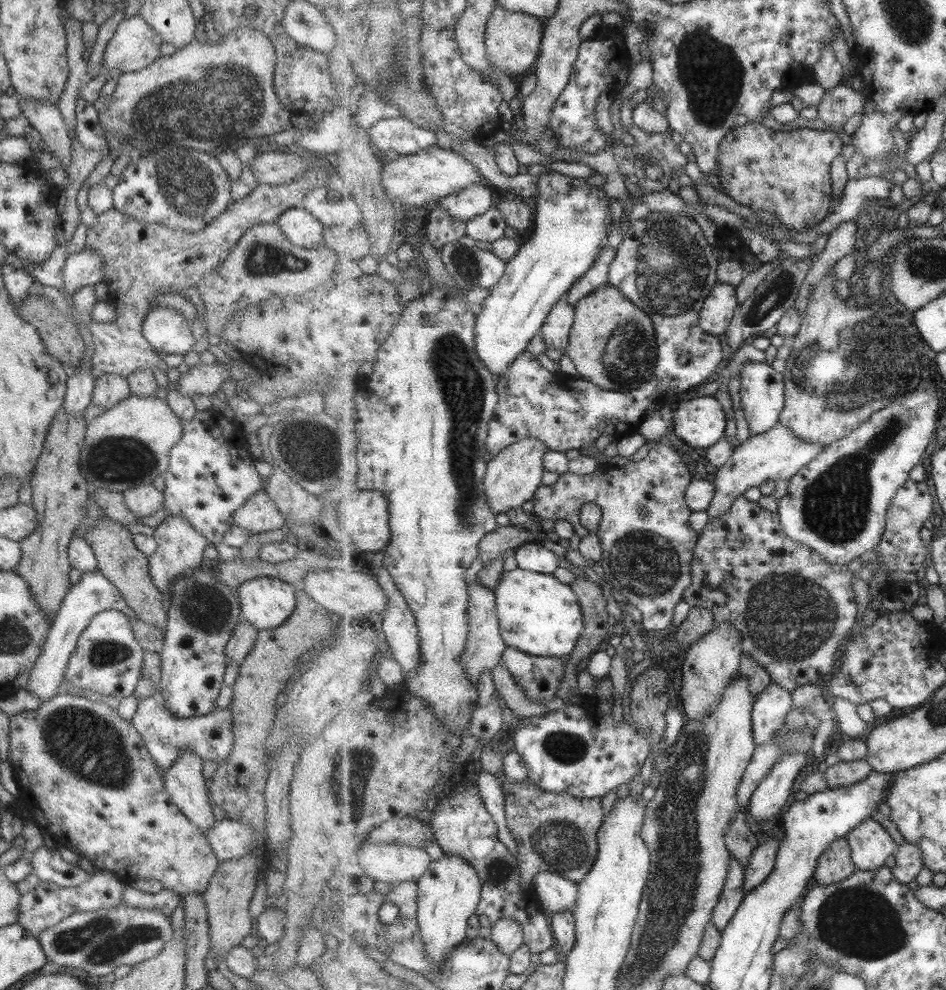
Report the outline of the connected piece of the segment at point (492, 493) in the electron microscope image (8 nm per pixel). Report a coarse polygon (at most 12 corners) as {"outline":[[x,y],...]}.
{"outline":[[527,437],[488,462],[496,514],[534,499],[549,447]]}

